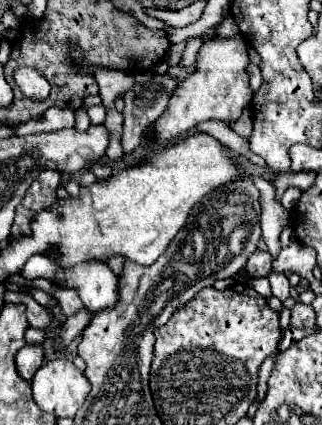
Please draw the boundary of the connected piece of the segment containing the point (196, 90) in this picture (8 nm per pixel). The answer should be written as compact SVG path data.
M215 36L203 42L195 58L195 70L179 82L179 86L169 98L167 110L155 122L155 138L161 144L195 130L199 122L219 118L225 124L231 124L241 116L241 110L251 102L249 76L247 76L247 66L249 66L247 44L249 42L243 40L243 36L231 36L231 38Z

